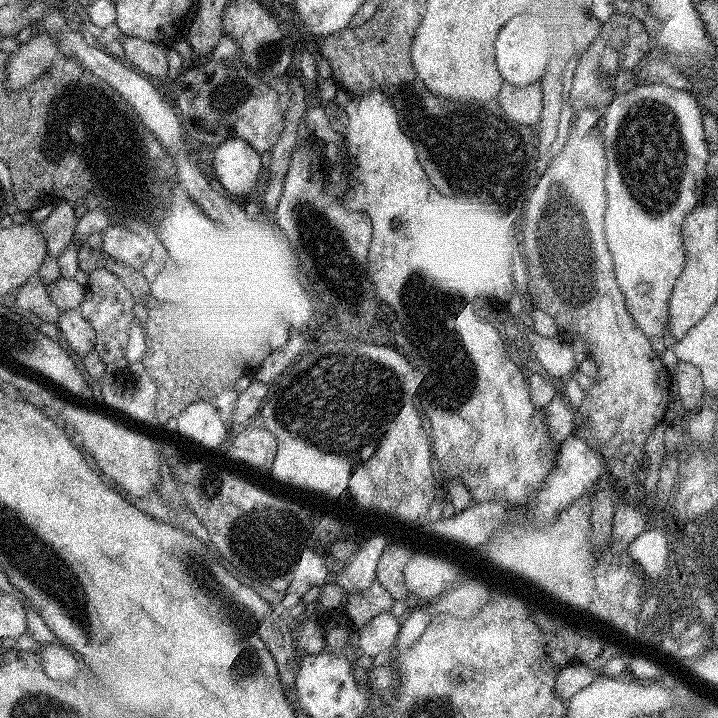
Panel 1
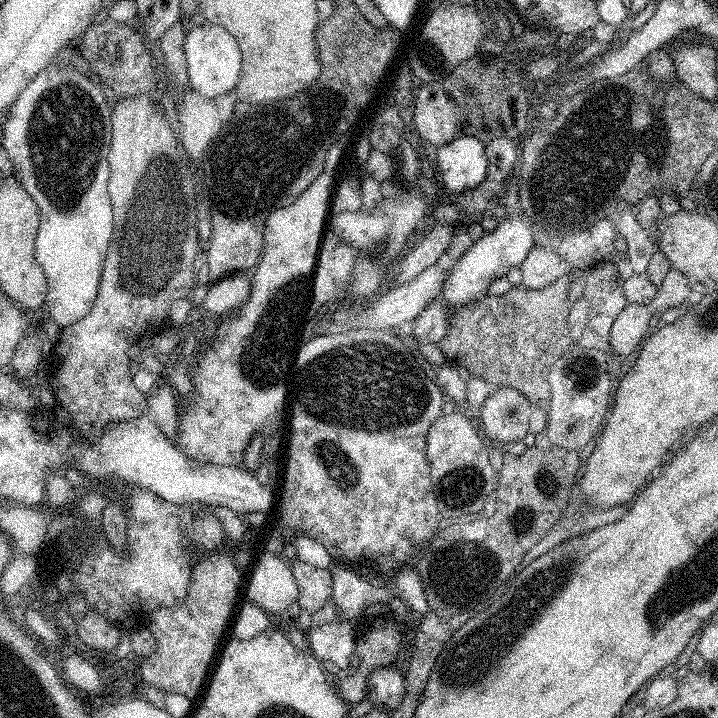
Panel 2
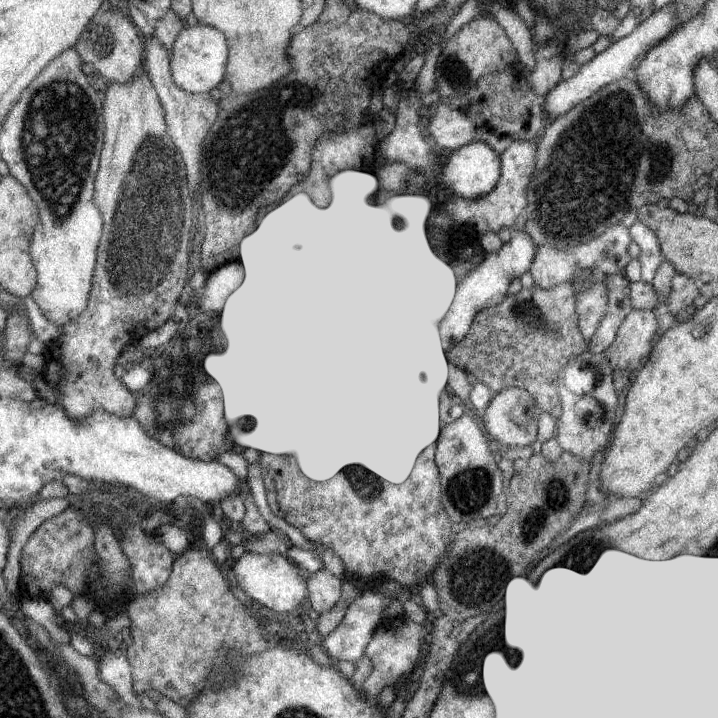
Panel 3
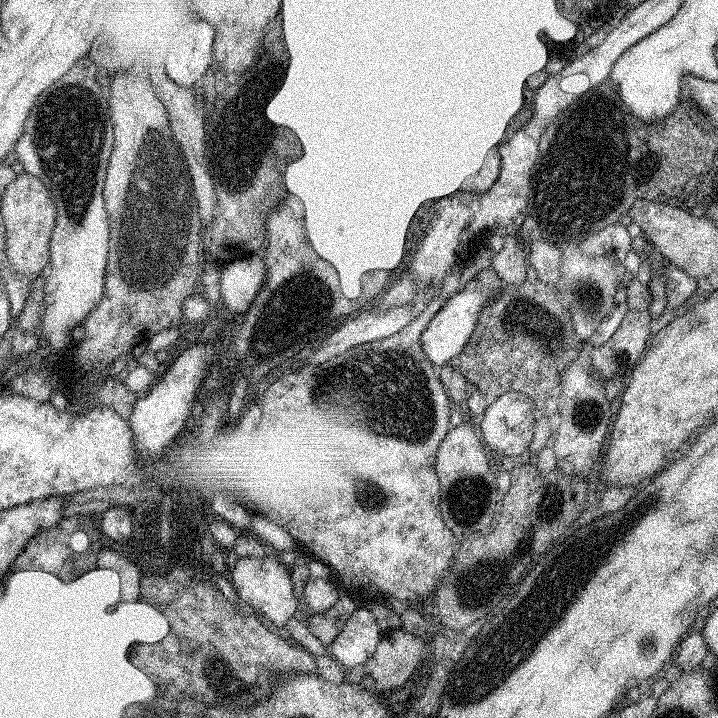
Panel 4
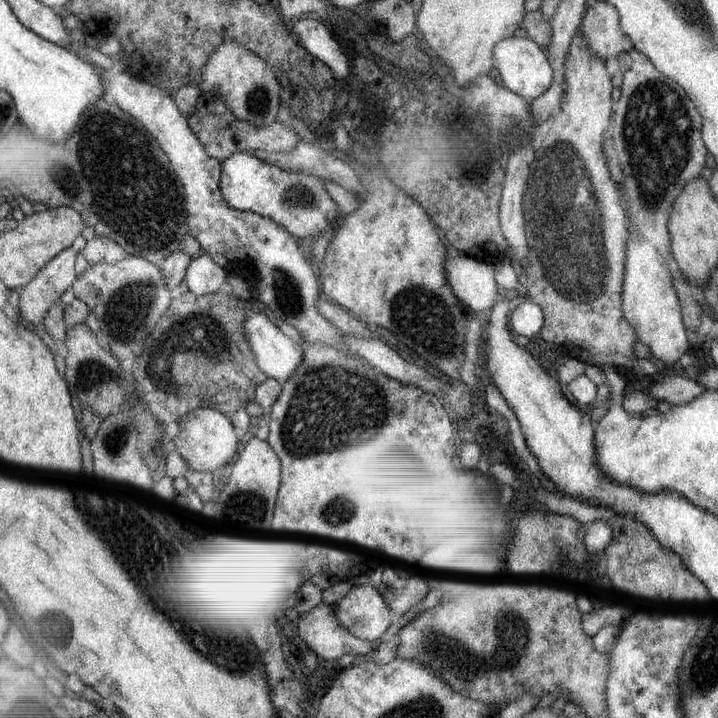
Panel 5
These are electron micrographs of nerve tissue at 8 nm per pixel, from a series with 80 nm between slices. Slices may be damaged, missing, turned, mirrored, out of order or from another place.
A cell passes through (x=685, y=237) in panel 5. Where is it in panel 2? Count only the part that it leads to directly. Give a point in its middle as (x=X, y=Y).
(x=21, y=277)

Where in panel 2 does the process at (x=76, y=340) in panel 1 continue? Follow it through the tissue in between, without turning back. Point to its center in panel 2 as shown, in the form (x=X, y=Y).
(x=627, y=328)

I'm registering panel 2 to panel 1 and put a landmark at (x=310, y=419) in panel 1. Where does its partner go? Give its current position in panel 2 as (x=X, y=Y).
(x=393, y=406)

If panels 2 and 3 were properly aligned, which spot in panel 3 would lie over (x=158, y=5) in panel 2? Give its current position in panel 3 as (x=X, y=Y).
(x=150, y=2)

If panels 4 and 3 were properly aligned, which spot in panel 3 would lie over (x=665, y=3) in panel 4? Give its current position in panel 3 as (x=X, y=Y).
(x=686, y=1)

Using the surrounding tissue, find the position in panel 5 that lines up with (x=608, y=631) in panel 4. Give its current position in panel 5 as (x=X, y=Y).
(x=99, y=614)

